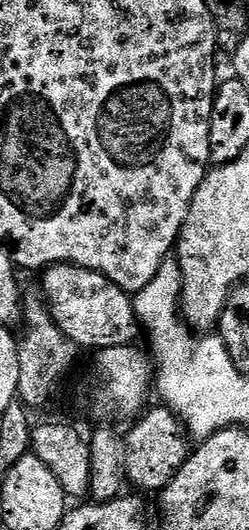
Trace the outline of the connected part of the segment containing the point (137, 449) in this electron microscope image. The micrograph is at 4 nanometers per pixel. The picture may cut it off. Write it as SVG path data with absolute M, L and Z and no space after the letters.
M167 406L149 407L139 417L140 424L133 426L124 436L124 475L127 483L136 488L145 488L153 494L159 493L178 474L178 470L188 460L190 437L184 421Z

